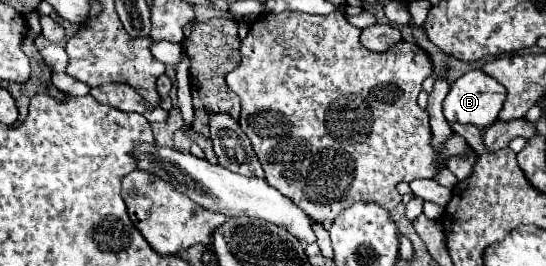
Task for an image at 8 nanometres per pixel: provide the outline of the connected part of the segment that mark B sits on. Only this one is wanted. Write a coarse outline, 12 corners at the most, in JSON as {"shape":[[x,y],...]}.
{"shape":[[483,71],[451,85],[443,115],[485,129],[497,121],[505,87]]}

